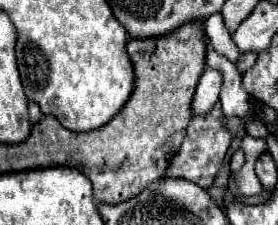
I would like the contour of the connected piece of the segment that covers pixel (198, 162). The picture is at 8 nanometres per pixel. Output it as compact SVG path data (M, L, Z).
M216 103L212 107L212 111L208 111L206 115L196 115L190 121L190 131L186 133L180 151L168 155L168 171L166 171L166 175L162 179L176 179L176 177L180 177L180 179L198 183L204 189L210 189L214 185L214 179L216 179L218 171L222 169L224 159L230 153L232 141L234 141L234 135L226 127L226 115L222 111L222 105Z

